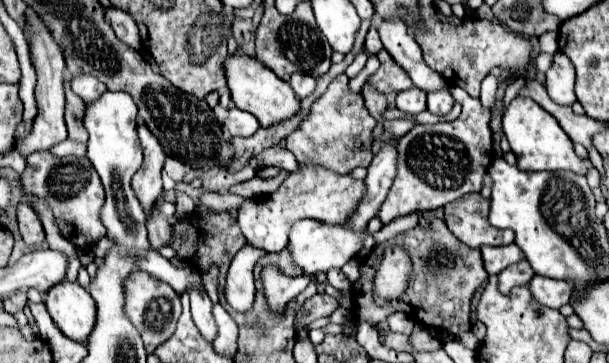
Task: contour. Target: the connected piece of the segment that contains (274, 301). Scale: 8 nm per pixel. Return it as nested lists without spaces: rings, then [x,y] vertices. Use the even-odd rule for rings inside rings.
[[[268,264],[262,270],[262,282],[264,282],[264,294],[268,300],[268,306],[272,310],[280,310],[290,300],[294,300],[300,292],[304,292],[310,278],[304,274],[298,278],[288,278],[278,270],[278,266]]]

